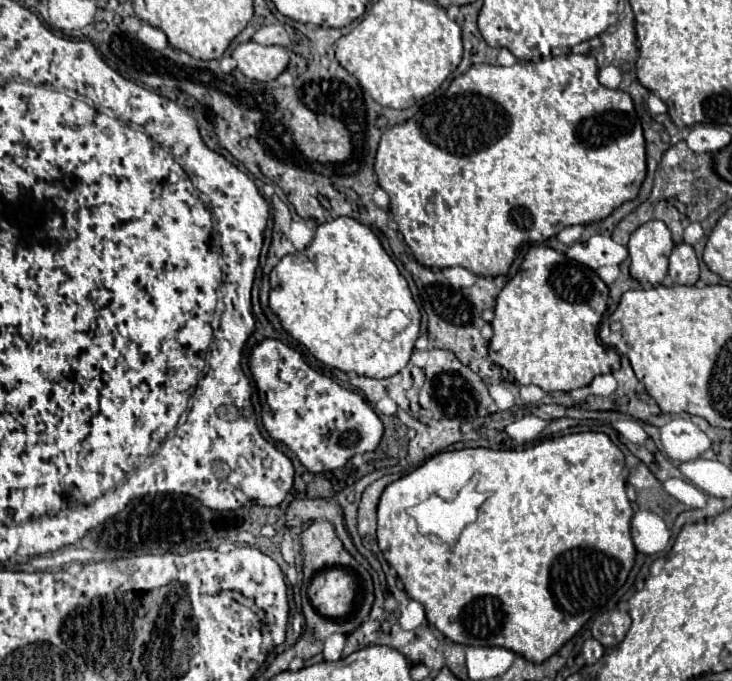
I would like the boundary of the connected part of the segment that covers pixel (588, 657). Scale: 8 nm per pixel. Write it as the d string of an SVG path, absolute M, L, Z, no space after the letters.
M586 639L584 641L584 645L582 645L582 657L584 657L586 665L594 665L600 659L602 653L604 653L604 647L596 639Z

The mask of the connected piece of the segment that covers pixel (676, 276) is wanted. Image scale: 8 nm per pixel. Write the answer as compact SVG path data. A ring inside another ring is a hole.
M680 243L674 247L670 255L668 275L674 279L676 285L694 285L698 281L700 269L694 249L688 243Z

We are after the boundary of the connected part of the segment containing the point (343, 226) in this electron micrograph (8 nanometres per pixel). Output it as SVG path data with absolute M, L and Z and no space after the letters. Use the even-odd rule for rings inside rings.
M338 217L322 223L316 229L314 241L294 255L284 257L270 275L270 309L278 315L282 327L300 341L318 361L332 365L340 371L356 371L358 375L372 379L386 379L406 367L410 351L420 333L420 311L408 289L408 281L402 277L390 255L382 249L378 237L362 223L350 217ZM392 309L404 311L412 321L410 329L396 333L390 341L376 335L376 319L386 317Z

